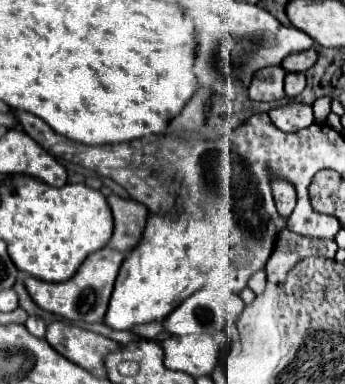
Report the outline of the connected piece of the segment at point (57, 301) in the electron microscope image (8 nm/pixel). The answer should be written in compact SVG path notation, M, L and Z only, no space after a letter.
M110 246L100 248L96 252L90 254L90 258L84 260L84 264L76 270L76 274L60 284L52 284L52 282L44 282L38 280L34 276L24 278L24 286L28 290L28 294L32 296L32 300L42 308L48 310L52 314L64 316L68 320L84 320L84 322L102 322L104 314L108 310L108 302L112 296L112 288L114 288L114 280L118 276L120 264L124 260L124 254L118 250L112 250Z

